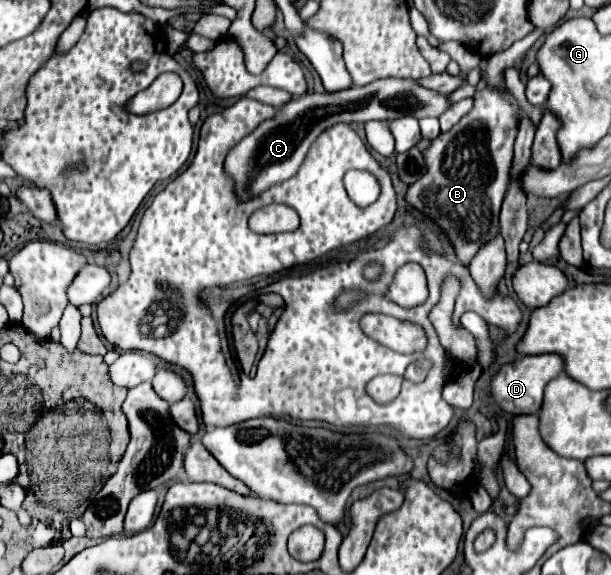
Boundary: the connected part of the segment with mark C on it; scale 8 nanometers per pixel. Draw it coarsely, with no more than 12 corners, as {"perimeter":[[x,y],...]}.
{"perimeter":[[414,78],[292,98],[226,156],[236,198],[296,176],[338,122],[442,116]]}

